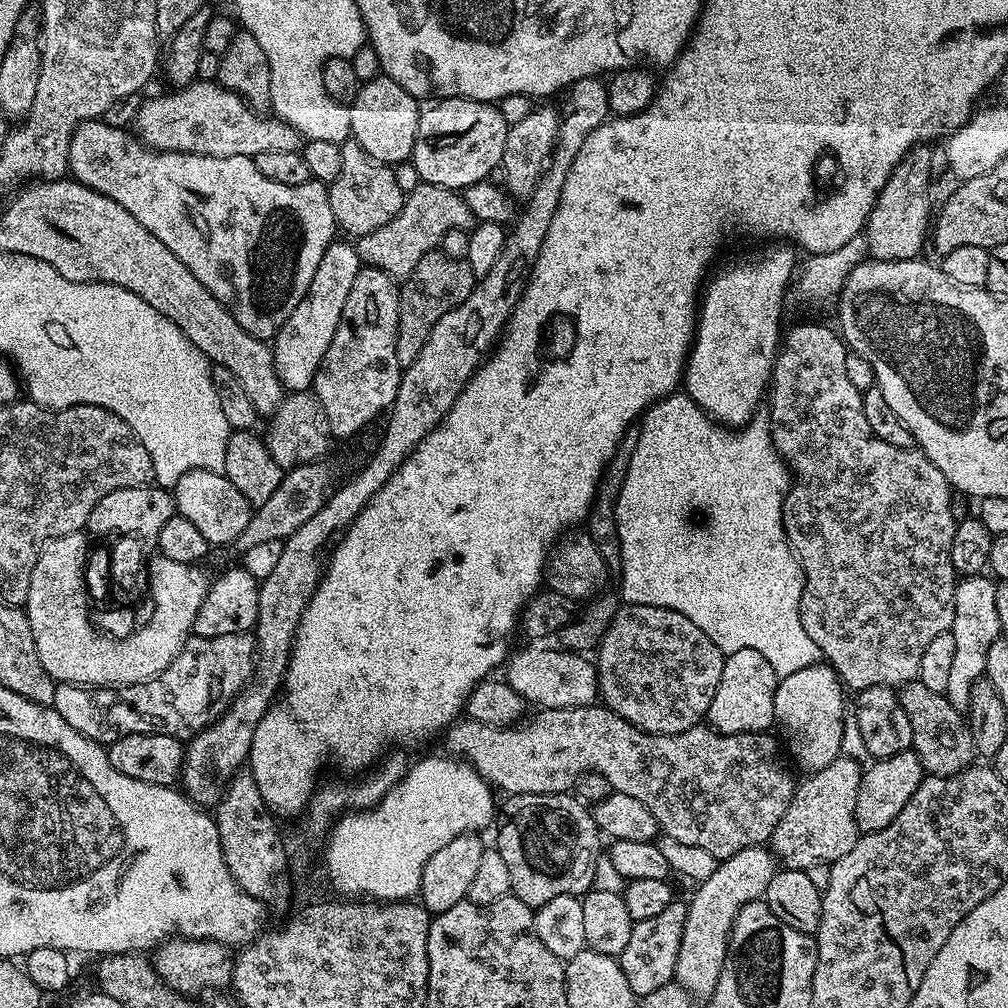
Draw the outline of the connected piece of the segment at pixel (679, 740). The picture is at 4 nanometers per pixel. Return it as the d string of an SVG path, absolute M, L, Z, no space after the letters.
M603 706L545 708L537 713L537 716L529 715L502 728L464 718L453 723L442 739L453 752L449 752L453 757L467 762L485 784L496 790L501 788L504 794L564 794L585 772L602 774L602 778L610 782L613 792L638 798L638 802L654 814L663 835L686 842L686 846L710 850L717 861L738 854L738 850L767 845L778 822L782 822L782 814L786 814L790 802L796 797L797 777L792 777L791 770L780 757L779 746L768 734L721 736L711 727L697 726L677 736L652 736Z

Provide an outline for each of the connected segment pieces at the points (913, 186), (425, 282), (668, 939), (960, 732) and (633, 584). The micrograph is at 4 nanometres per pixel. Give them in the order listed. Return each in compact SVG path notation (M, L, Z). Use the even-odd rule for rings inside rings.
M916 146L913 147L912 151L908 153L907 156L904 157L903 160L900 161L900 164L896 167L894 171L892 171L892 177L888 179L886 182L886 186L881 190L880 196L876 200L876 206L872 210L872 215L868 217L868 222L866 225L866 239L868 242L868 256L873 260L914 260L917 259L921 255L920 252L924 248L926 248L926 241L930 236L930 221L934 216L934 208L932 212L932 196L928 193L928 179L931 178L932 172L932 152L928 146Z
M431 252L414 266L414 270L399 285L400 305L398 306L398 326L396 327L396 358L401 369L409 368L422 354L426 338L444 314L454 310L466 298L470 298L473 288L477 287L478 277L467 262L451 260L443 252Z
M673 902L654 918L637 920L630 930L630 942L626 942L626 950L618 957L622 974L626 974L626 982L630 982L630 990L636 997L650 994L650 990L658 990L658 986L669 983L676 971L678 946L682 938L682 926L688 913L687 903Z
M913 682L903 685L898 695L902 710L906 710L906 718L910 718L911 751L918 754L927 775L953 776L973 767L978 756L975 738L972 737L965 713L954 707L945 693L926 690L926 686Z
M673 394L657 400L644 413L638 424L640 432L635 433L634 454L630 458L624 485L616 499L614 513L616 533L620 543L618 565L620 596L624 604L649 604L655 608L674 610L690 618L690 622L694 622L694 626L698 626L698 630L702 630L702 634L706 634L706 638L710 638L710 642L714 642L714 646L718 646L718 650L726 654L738 650L758 650L758 654L762 654L762 658L766 658L766 662L774 666L777 677L783 678L798 670L806 670L810 666L821 663L822 655L814 638L806 634L806 626L802 626L800 603L804 597L804 571L801 570L800 562L792 552L792 547L788 545L788 539L784 533L784 498L790 487L790 468L780 459L780 453L772 445L772 430L769 421L760 419L753 418L743 426L744 436L731 440L723 432L725 429L713 423L707 413L686 394Z

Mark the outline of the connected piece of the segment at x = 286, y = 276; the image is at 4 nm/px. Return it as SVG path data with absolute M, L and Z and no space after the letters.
M103 119L83 120L74 130L68 151L68 172L71 179L77 180L79 184L85 184L87 188L93 188L96 192L101 192L106 198L118 202L122 210L134 214L134 218L140 225L162 246L166 246L170 254L177 256L186 266L186 270L190 270L190 274L194 274L194 278L198 278L198 282L202 282L202 286L210 290L213 298L227 308L228 313L236 319L238 326L242 326L246 334L265 342L275 338L280 333L280 328L286 322L286 318L294 314L294 306L298 306L306 290L310 290L310 282L314 282L314 270L318 270L318 262L322 262L322 254L326 254L326 250L334 243L335 236L332 235L337 235L336 219L334 210L330 210L327 187L319 180L313 179L298 186L286 186L273 182L270 178L266 178L266 174L262 174L262 170L258 170L255 159L250 156L207 156L193 152L157 152L155 148L147 146L132 148L131 138L122 129L104 123Z

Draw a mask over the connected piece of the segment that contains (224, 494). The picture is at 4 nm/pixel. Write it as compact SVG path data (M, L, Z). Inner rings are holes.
M194 471L183 476L174 489L176 511L185 516L208 540L209 545L236 542L250 522L254 508L242 494L218 472Z

